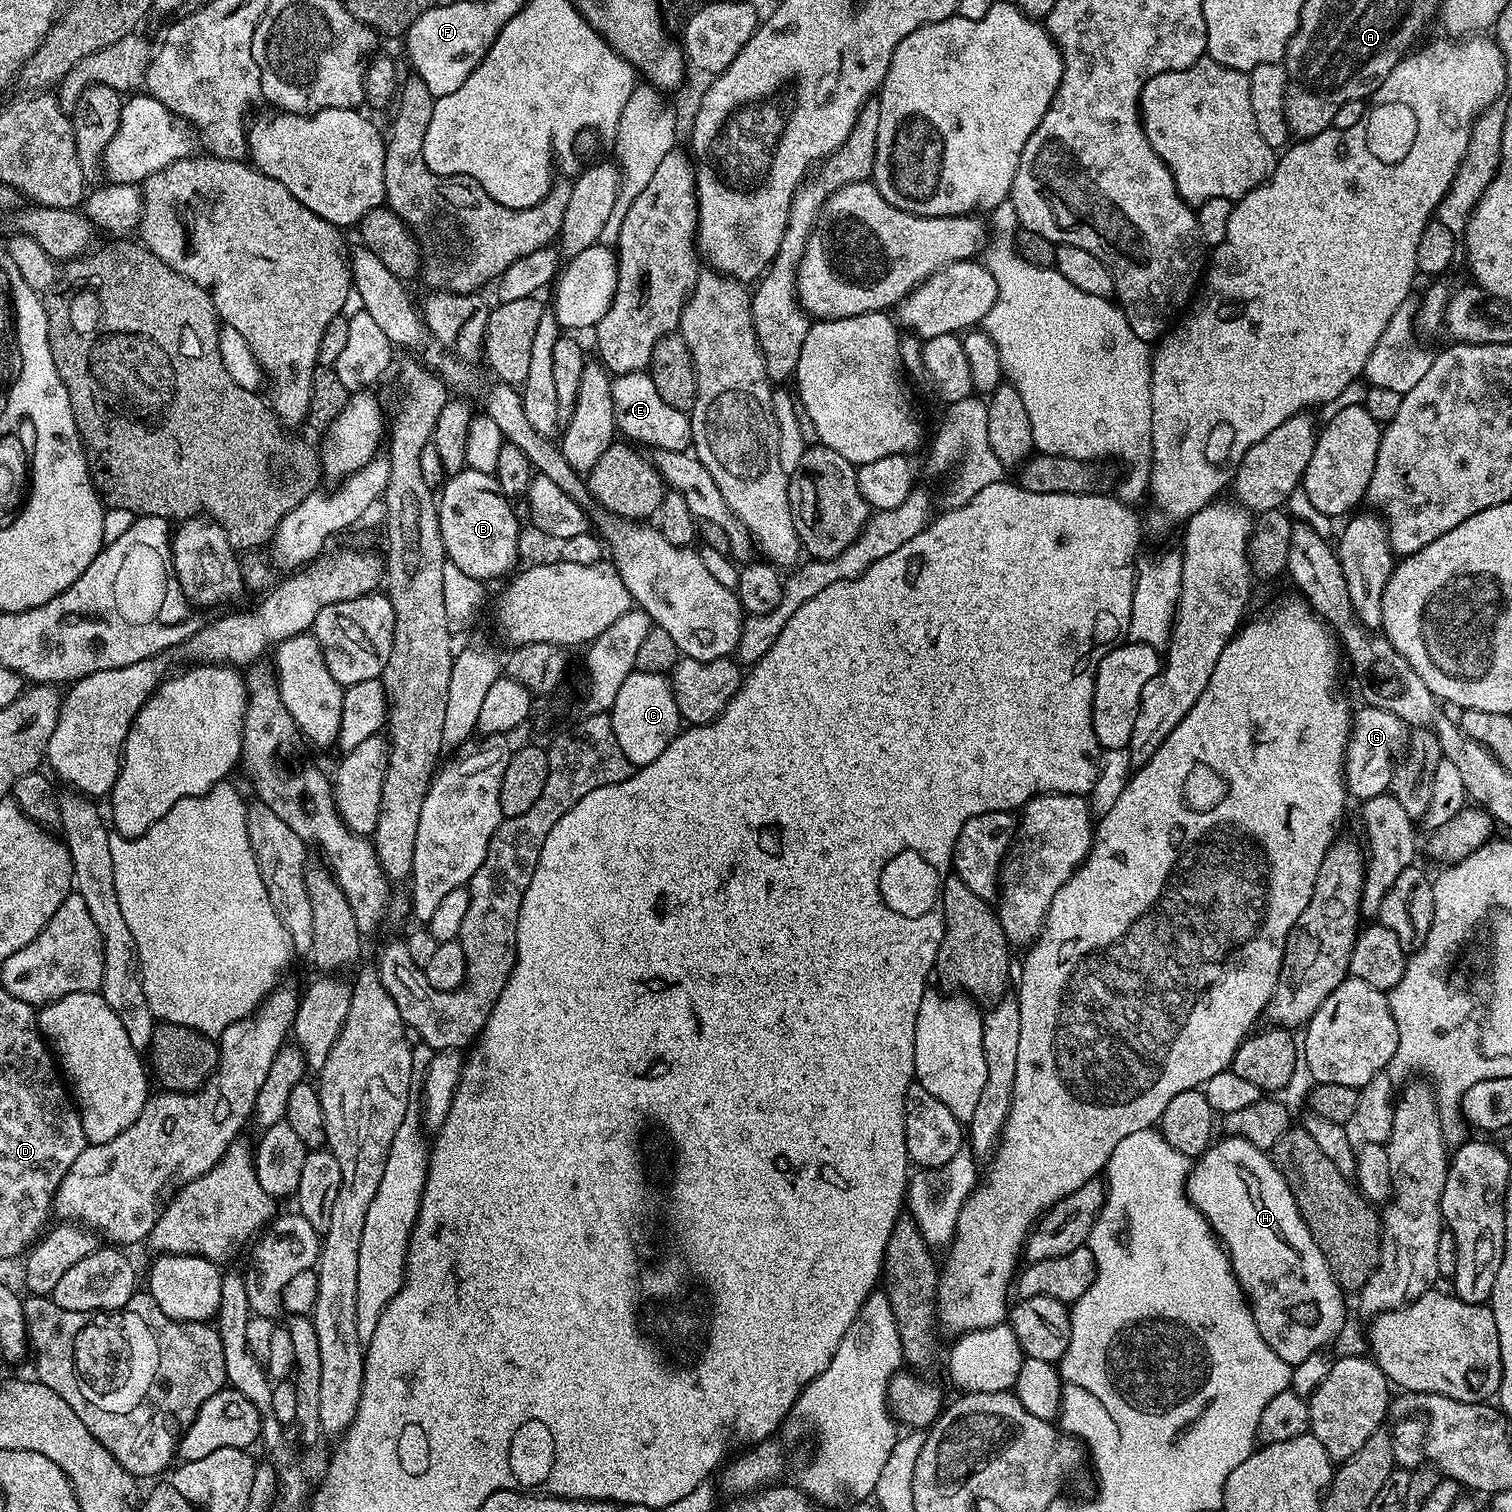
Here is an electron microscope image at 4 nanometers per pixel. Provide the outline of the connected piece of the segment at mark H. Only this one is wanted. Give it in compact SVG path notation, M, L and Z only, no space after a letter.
M1225 1135L1223 1139L1220 1141L1217 1139L1191 1165L1186 1185L1186 1195L1192 1201L1193 1208L1197 1208L1208 1219L1208 1224L1215 1232L1217 1240L1224 1245L1224 1251L1228 1253L1228 1260L1232 1264L1232 1273L1238 1278L1240 1289L1244 1291L1244 1296L1248 1299L1248 1305L1252 1307L1254 1322L1258 1326L1258 1334L1262 1334L1262 1338L1266 1338L1266 1346L1270 1346L1270 1350L1274 1350L1274 1354L1278 1354L1278 1358L1282 1358L1287 1364L1294 1366L1298 1362L1306 1362L1306 1358L1310 1358L1310 1354L1327 1349L1327 1344L1343 1330L1346 1293L1334 1278L1326 1258L1322 1258L1322 1250L1318 1250L1306 1222L1300 1216L1298 1206L1294 1202L1294 1194L1290 1194L1290 1186L1286 1182L1286 1178L1282 1178L1282 1174L1276 1169L1276 1164L1272 1161L1271 1155L1265 1149L1254 1146L1237 1136Z

